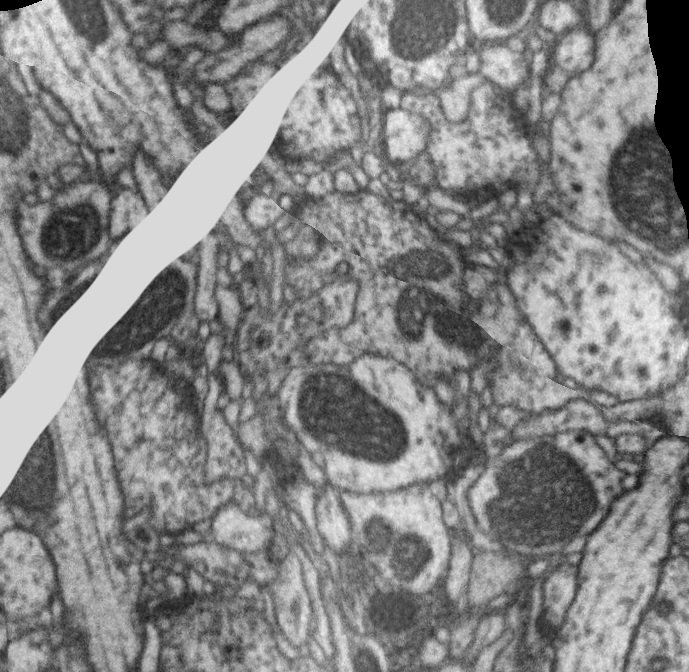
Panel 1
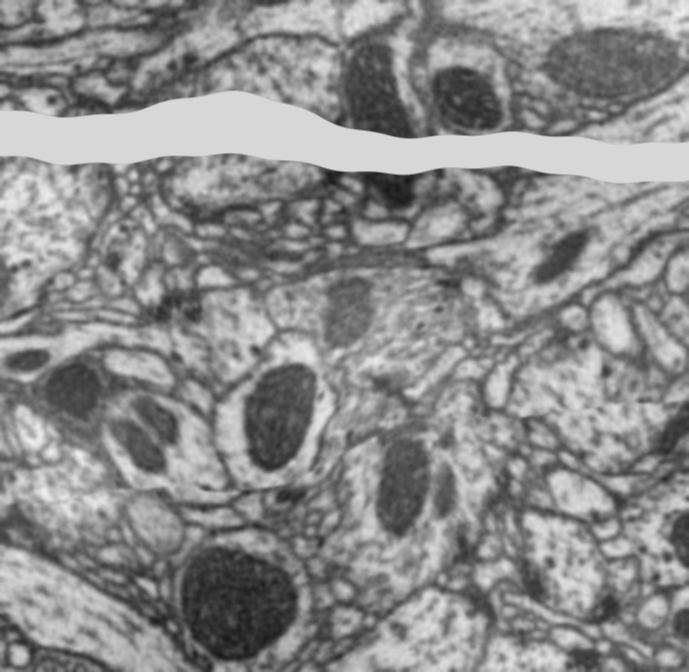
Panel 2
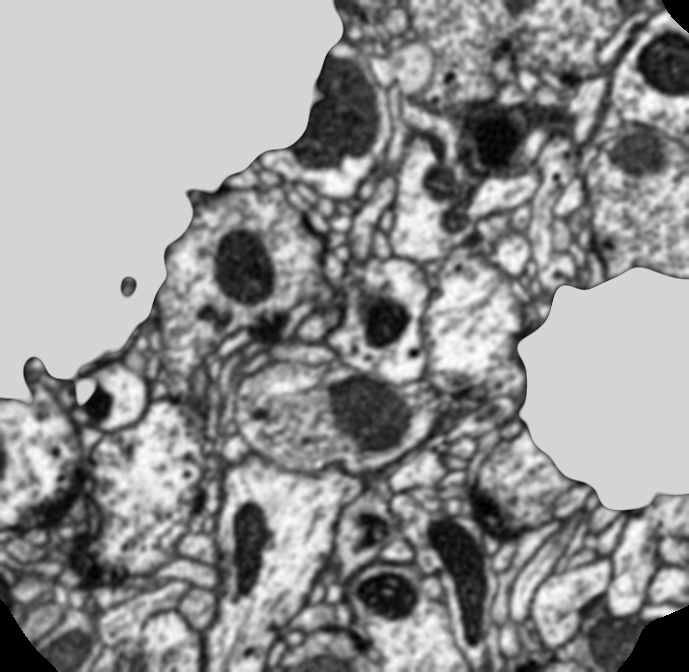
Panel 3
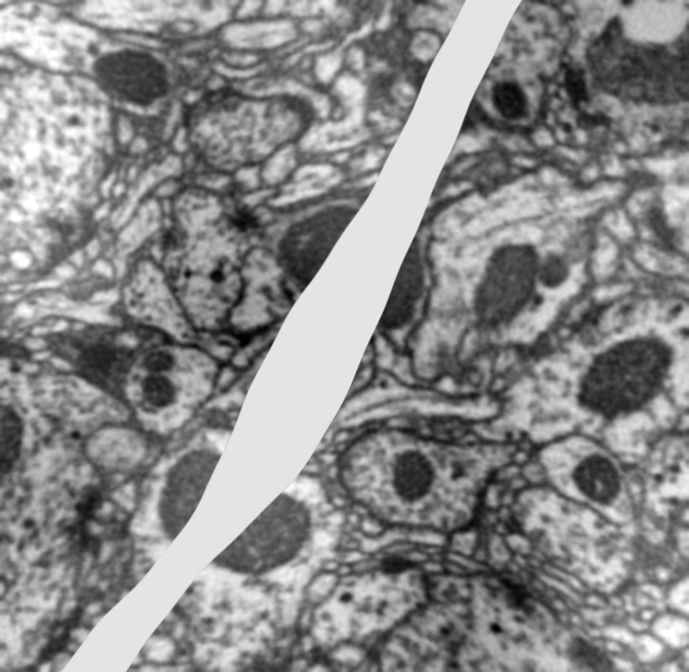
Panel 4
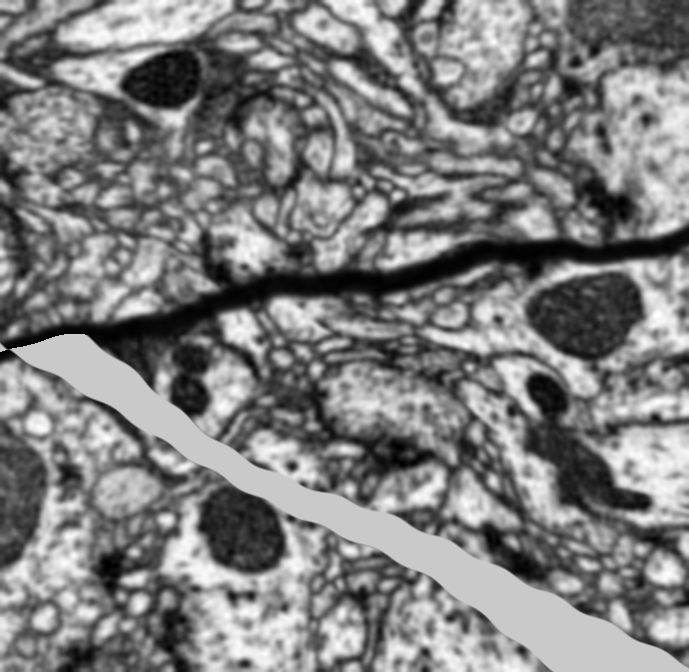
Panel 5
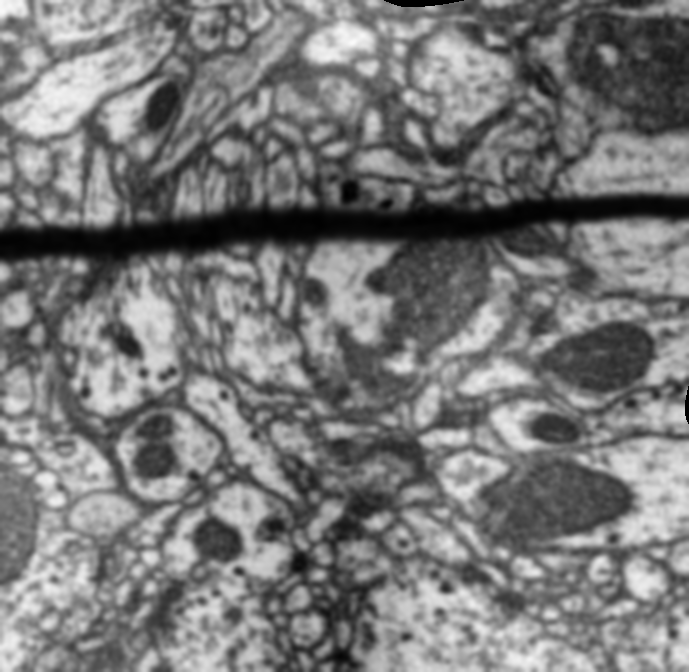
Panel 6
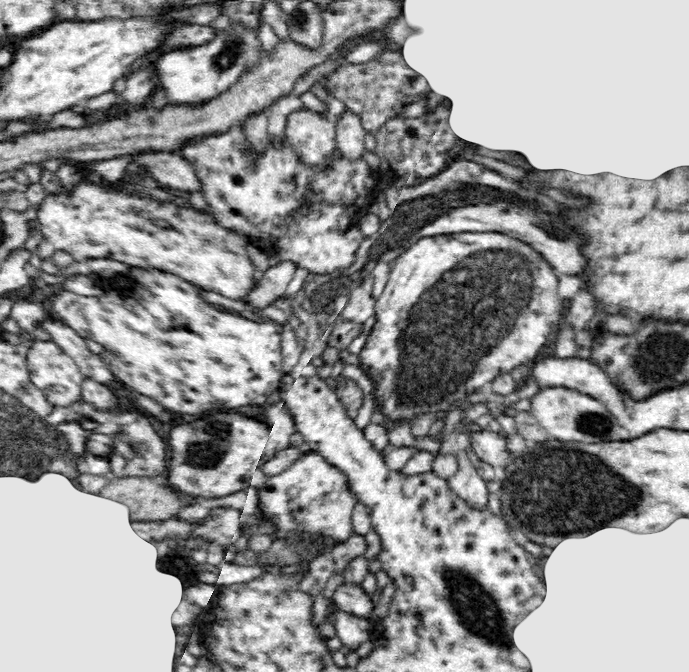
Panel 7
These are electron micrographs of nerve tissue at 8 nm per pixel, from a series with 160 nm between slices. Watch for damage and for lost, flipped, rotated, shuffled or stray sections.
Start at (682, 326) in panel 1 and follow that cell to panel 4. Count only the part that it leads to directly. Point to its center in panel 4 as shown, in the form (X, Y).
(365, 603)

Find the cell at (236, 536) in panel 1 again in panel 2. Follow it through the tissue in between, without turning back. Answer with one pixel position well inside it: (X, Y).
(150, 291)

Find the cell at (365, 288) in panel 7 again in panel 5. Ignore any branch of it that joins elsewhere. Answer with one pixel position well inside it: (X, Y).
(330, 257)

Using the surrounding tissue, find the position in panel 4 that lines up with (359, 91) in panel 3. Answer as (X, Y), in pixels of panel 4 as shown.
(169, 501)

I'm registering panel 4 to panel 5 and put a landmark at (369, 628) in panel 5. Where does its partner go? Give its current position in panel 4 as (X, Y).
(377, 597)

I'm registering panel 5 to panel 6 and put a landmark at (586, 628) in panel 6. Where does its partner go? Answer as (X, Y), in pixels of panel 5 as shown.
(605, 599)

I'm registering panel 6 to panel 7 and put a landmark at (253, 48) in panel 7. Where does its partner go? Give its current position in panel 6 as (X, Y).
(202, 56)

